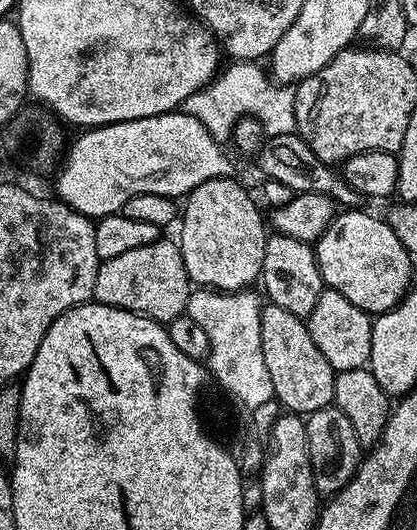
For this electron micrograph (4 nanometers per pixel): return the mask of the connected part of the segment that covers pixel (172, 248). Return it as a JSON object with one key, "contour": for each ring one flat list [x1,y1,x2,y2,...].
{"contour":[[160,240,153,244,145,244,145,248,132,248,121,256,102,259,97,272,94,301,106,306,116,306,146,318,152,318,160,324,171,324,174,318,183,318,187,313,187,301,193,293,193,283,185,272,185,260,179,251,178,241]]}

